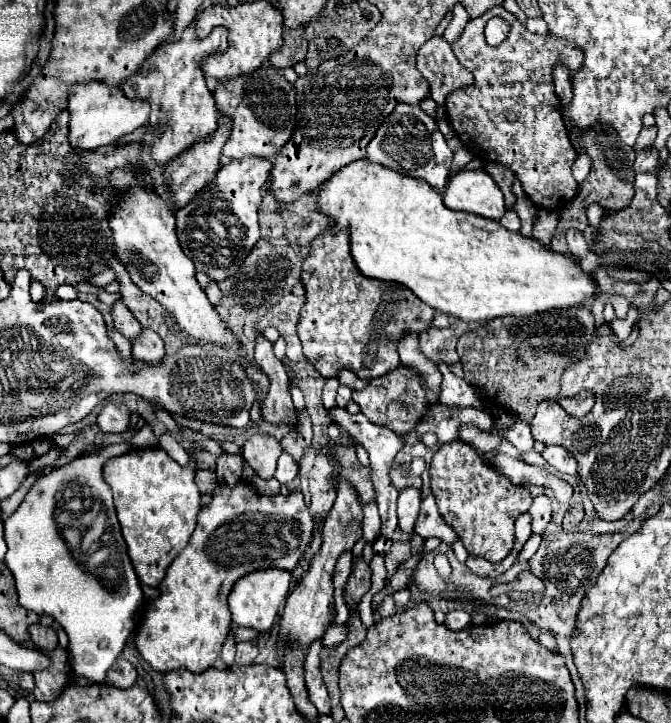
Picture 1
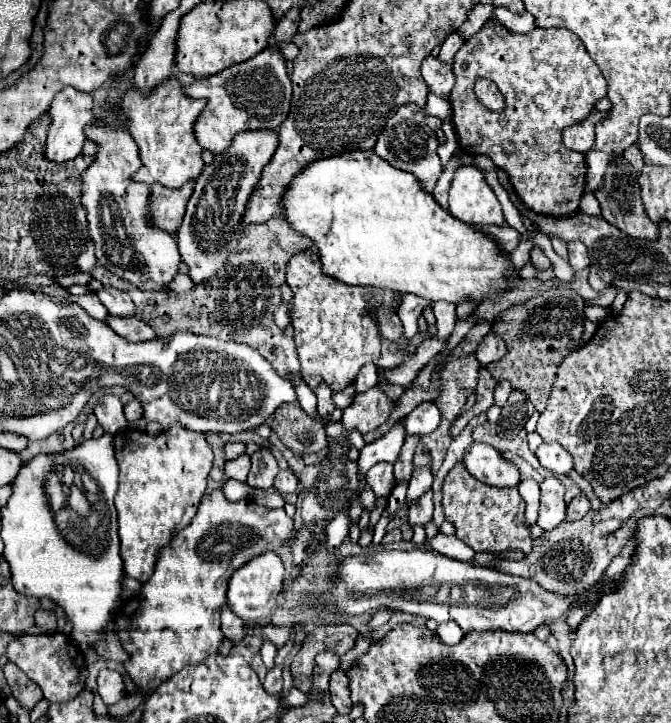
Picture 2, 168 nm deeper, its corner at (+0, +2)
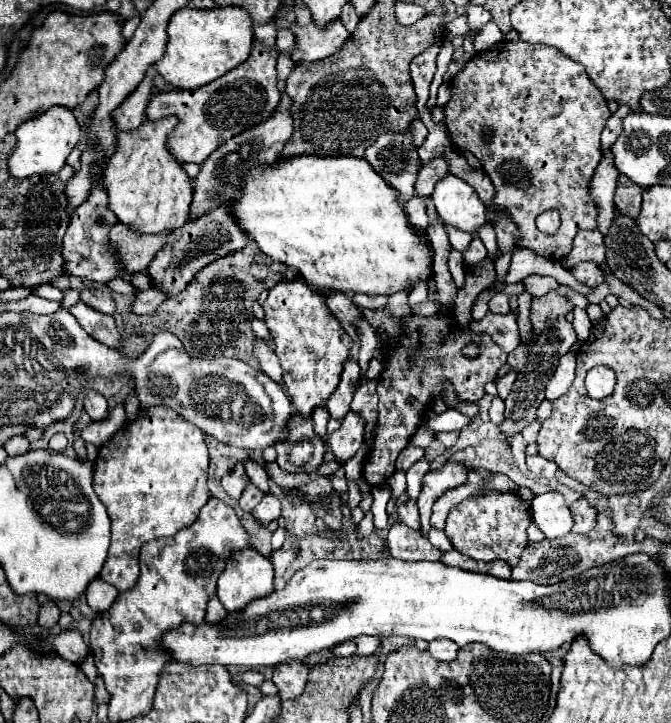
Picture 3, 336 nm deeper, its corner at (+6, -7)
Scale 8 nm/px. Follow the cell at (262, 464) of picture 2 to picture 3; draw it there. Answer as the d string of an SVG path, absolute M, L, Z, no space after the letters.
M251 483L251 485L243 491L243 495L241 495L241 499L239 499L239 507L241 507L243 511L251 511L251 509L261 501L261 497L263 497L263 493Z

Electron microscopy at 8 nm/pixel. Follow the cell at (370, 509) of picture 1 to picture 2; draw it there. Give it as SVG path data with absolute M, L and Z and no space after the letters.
M369 486L361 492L359 500L361 500L361 506L363 506L363 510L365 510L365 512L373 512L373 510L375 510L377 498L375 498L375 494L373 494L373 490L371 490Z

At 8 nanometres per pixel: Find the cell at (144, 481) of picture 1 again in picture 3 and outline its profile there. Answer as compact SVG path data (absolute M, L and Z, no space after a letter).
M169 407L139 409L137 417L125 423L107 443L101 445L99 455L93 465L93 489L101 503L107 507L111 517L111 547L99 577L119 591L127 591L137 581L137 555L139 547L155 537L175 535L179 529L189 527L197 521L199 509L209 501L211 493L207 489L207 467L209 455L205 445L205 433L179 417L177 411Z

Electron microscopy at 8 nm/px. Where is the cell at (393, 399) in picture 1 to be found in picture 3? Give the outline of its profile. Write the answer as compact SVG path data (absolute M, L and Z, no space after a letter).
M351 411L341 421L341 427L337 431L333 431L331 435L327 435L325 441L331 447L331 451L335 453L339 463L345 463L349 457L353 457L357 453L357 449L363 443L363 429L365 429L363 419Z

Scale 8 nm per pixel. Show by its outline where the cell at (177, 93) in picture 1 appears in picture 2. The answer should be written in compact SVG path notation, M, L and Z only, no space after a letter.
M169 76L159 82L149 94L139 92L137 86L129 88L123 96L123 110L129 118L129 132L139 146L143 166L135 172L135 180L155 184L161 182L167 188L179 188L187 180L193 180L205 168L201 160L203 148L199 146L193 126L205 108L205 100L191 98L183 92L179 78Z

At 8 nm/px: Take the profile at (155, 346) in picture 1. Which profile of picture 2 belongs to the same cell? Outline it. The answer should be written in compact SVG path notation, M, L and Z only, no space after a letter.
M109 316L107 324L125 340L129 342L147 342L147 340L155 340L157 334L155 330L145 324L143 320L137 318L121 318L121 316Z

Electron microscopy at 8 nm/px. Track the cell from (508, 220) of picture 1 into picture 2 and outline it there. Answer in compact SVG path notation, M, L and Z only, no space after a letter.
M505 224L505 226L489 226L489 228L479 228L479 230L491 234L497 240L497 244L501 246L503 252L513 252L519 246L519 242L521 242L519 230L515 230L509 224Z

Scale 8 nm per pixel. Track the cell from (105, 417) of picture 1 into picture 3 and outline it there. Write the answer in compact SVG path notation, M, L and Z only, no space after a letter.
M87 391L83 403L85 403L85 411L89 413L89 417L91 417L93 421L105 419L107 413L109 413L107 399L105 399L101 393L97 393L97 391Z

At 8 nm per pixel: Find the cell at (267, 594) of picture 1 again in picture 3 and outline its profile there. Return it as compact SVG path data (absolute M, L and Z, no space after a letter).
M253 547L235 551L217 579L217 595L231 613L273 589L273 565Z

